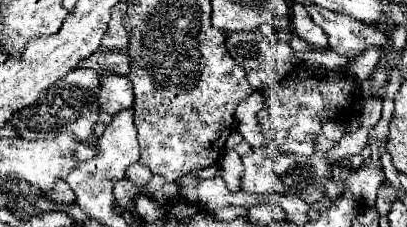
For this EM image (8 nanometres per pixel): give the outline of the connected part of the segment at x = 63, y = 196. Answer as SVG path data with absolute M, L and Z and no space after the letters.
M57 181L57 185L55 185L55 189L53 189L51 197L53 197L57 203L65 203L65 205L75 201L73 191L71 191L71 189L69 189L69 185L67 185L67 183L63 183L63 181Z

